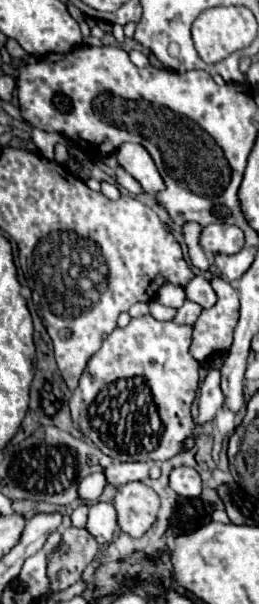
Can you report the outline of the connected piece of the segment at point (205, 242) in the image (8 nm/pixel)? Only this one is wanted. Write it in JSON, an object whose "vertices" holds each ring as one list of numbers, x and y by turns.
{"vertices":[[211,224,201,230,199,246,213,258,215,254,237,254,243,248,243,232,231,224]]}

